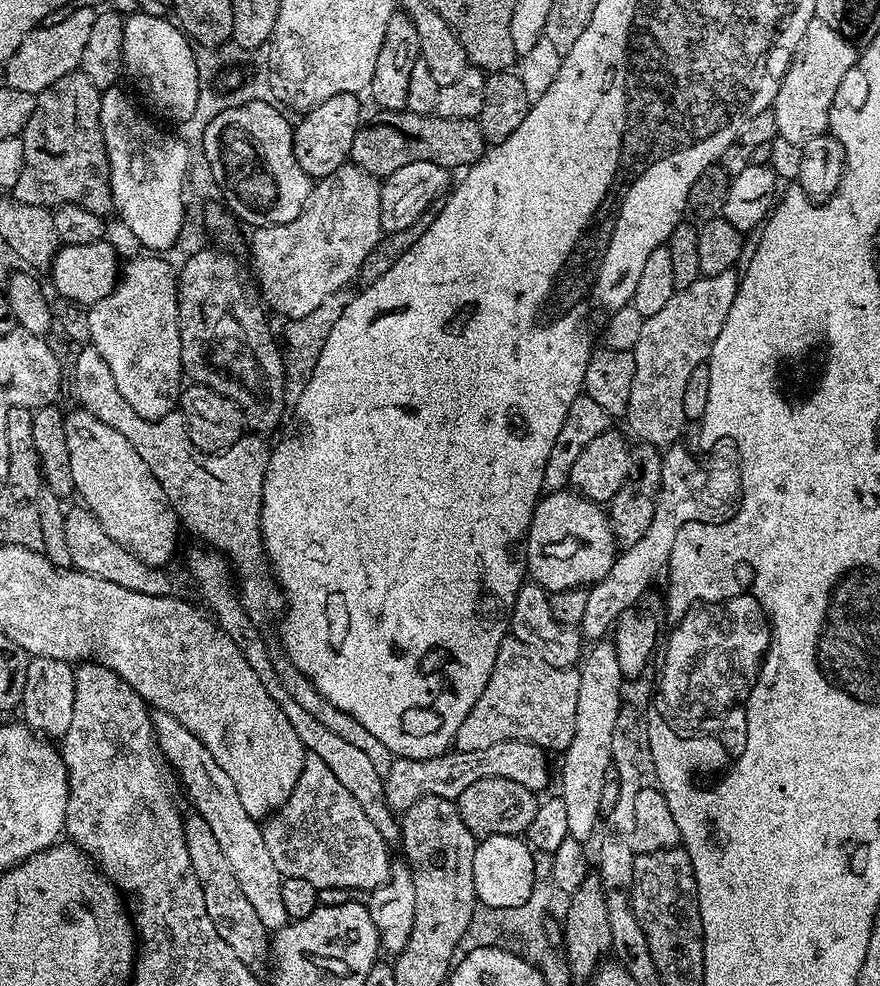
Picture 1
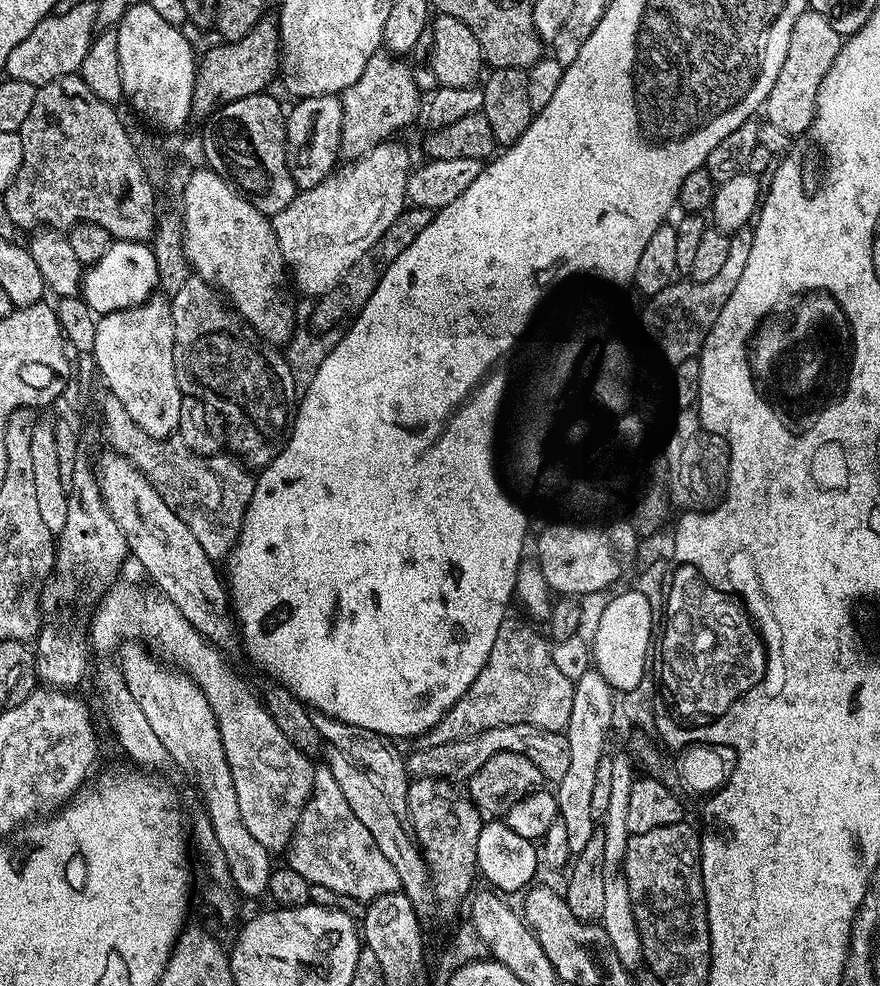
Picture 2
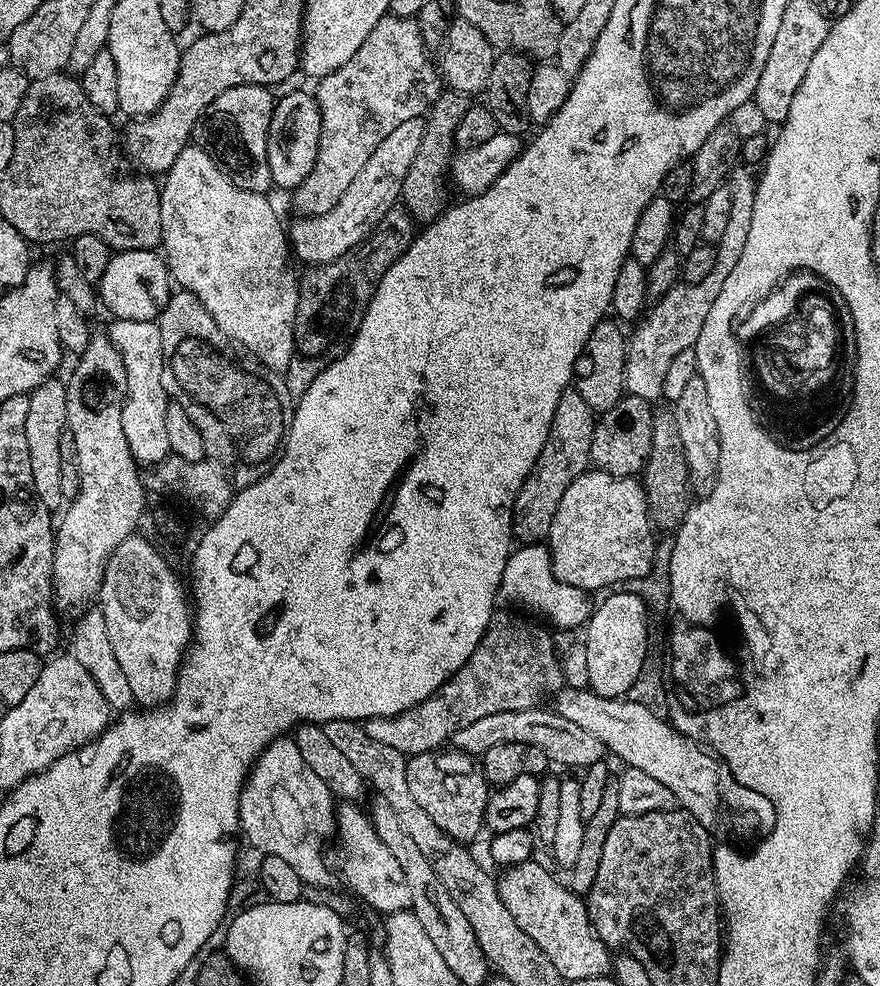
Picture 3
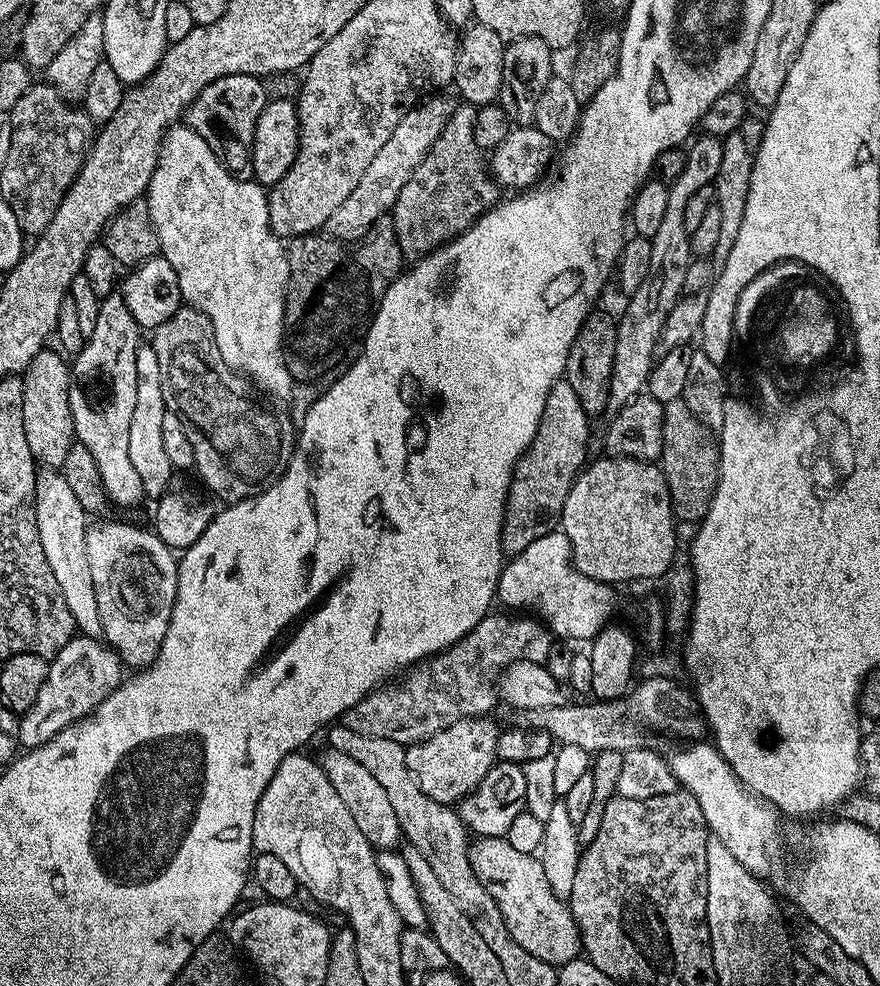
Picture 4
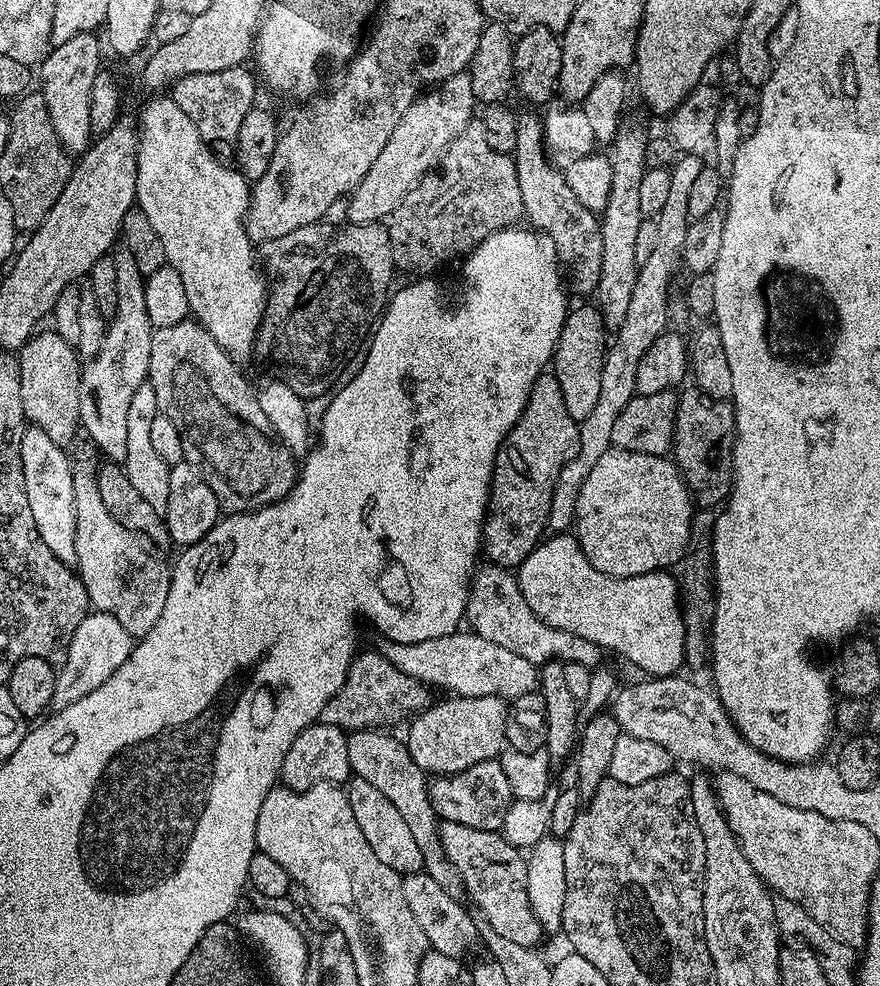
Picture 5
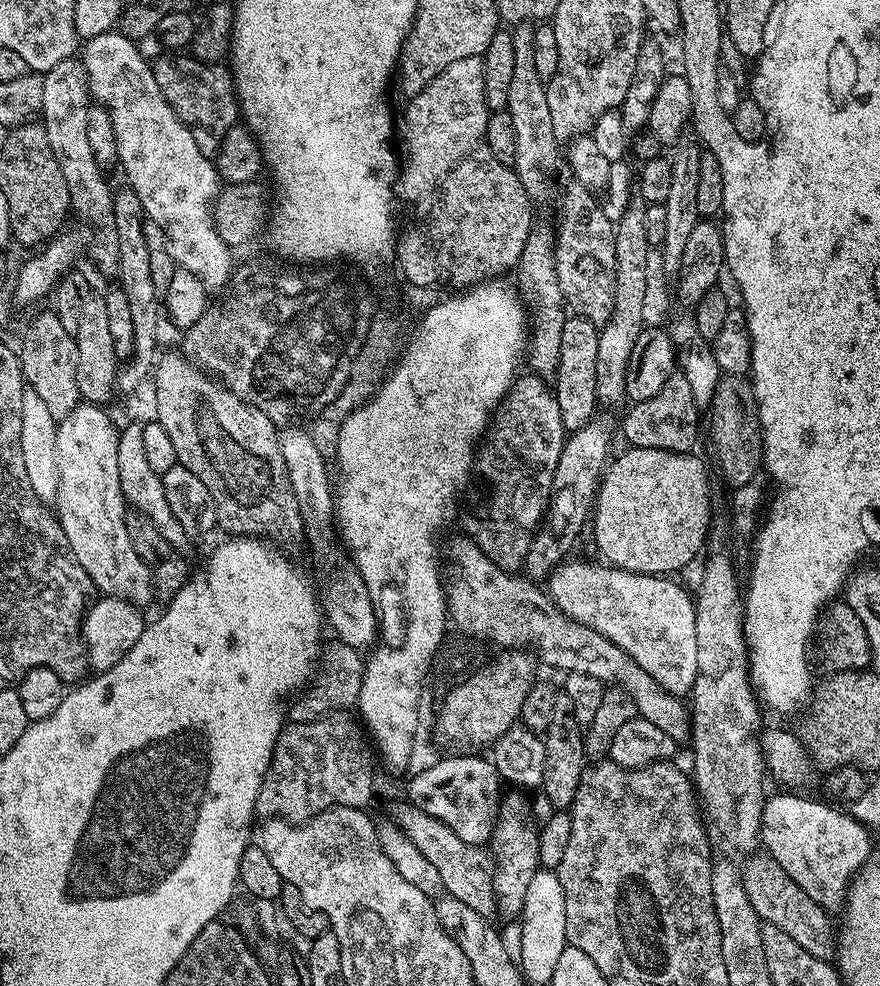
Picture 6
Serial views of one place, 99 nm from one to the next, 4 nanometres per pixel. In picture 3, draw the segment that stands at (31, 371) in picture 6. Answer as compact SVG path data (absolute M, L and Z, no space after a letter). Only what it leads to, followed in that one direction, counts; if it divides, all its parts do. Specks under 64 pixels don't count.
M53 378L39 384L28 396L30 411L26 414L25 426L26 447L30 449L30 474L34 474L34 490L38 498L50 510L63 509L66 504L62 492L61 441L62 434L68 426L67 393L65 381Z

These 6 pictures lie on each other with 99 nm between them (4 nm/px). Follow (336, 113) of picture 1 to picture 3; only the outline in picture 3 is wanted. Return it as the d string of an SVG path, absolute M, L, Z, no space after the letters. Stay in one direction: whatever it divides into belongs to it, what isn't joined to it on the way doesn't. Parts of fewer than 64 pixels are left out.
M311 91L288 92L277 99L272 106L270 130L266 142L266 162L270 166L270 178L278 189L295 190L299 184L306 182L314 162L318 158L320 145L320 107Z

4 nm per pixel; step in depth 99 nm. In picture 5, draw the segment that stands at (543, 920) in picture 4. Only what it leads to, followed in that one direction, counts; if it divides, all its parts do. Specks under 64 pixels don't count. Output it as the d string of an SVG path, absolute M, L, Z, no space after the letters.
M440 820L439 826L442 850L460 876L466 896L468 892L476 903L475 911L484 915L483 923L492 928L494 934L502 934L502 938L510 938L510 942L518 942L518 946L535 949L542 929L526 894L528 861L521 849L510 846L499 832L474 830L449 820Z

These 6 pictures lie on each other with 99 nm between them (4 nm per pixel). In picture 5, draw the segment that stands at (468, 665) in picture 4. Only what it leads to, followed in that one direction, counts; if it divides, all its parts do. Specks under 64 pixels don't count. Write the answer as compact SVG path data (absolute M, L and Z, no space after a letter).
M361 651L353 659L351 666L348 667L348 676L344 679L344 685L338 690L338 694L334 698L330 698L330 702L326 702L322 716L327 723L336 724L343 730L372 730L379 725L376 723L382 720L388 722L390 720L400 720L403 716L409 715L408 717L411 717L413 714L419 714L429 707L429 689L425 685L393 666L384 657L383 651L363 652Z

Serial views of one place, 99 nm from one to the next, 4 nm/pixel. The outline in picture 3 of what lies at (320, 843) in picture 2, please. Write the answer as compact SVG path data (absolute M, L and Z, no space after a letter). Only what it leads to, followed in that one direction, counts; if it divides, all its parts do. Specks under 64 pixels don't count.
M344 802L336 810L335 835L340 836L340 848L344 851L344 861L340 864L340 872L344 875L347 891L359 901L365 900L370 907L381 914L391 912L407 912L411 909L410 890L406 887L406 878L402 874L402 866L398 866L398 858L390 854L390 850L378 838L369 815L356 808L355 803Z

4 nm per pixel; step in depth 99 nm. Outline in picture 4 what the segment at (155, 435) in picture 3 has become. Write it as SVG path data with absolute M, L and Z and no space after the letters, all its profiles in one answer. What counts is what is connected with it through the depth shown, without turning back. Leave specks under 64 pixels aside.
M141 343L136 352L136 361L138 395L134 398L134 414L130 417L130 462L138 478L142 478L145 497L158 498L168 491L174 475L170 457L162 446L162 414L166 410L162 398L162 370L158 370L158 354L154 354L151 343Z

